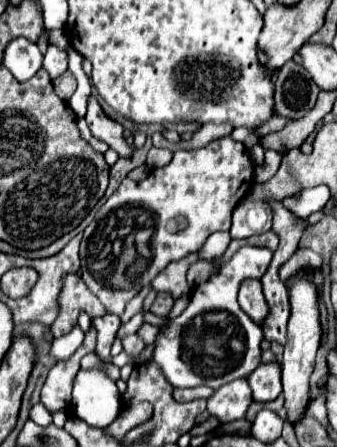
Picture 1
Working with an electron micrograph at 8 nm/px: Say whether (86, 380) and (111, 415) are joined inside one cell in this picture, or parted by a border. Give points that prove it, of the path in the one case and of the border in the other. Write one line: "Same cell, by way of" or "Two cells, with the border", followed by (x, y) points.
Same cell, by way of (104, 398)

